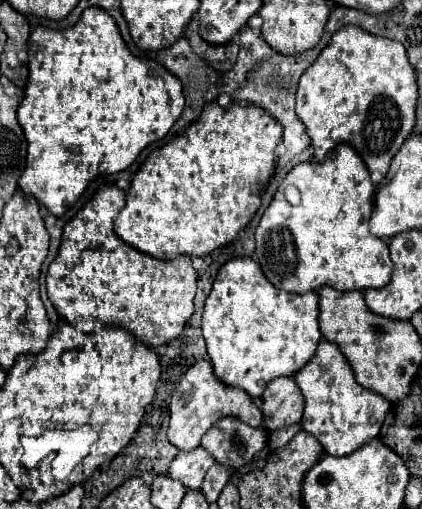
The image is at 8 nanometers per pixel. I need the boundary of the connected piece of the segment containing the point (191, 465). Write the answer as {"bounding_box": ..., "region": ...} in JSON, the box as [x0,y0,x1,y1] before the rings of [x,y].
{"bounding_box":[169,448,215,490],"region":[[[197,448],[195,452],[179,452],[171,462],[169,476],[179,480],[187,490],[201,490],[203,478],[213,464],[215,460],[211,460],[203,448]]]}

